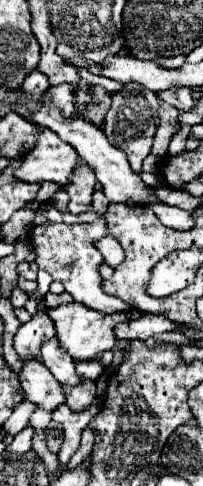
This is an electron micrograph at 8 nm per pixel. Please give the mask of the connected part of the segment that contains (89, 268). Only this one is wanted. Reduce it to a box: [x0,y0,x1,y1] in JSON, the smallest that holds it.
[29,214,131,314]

